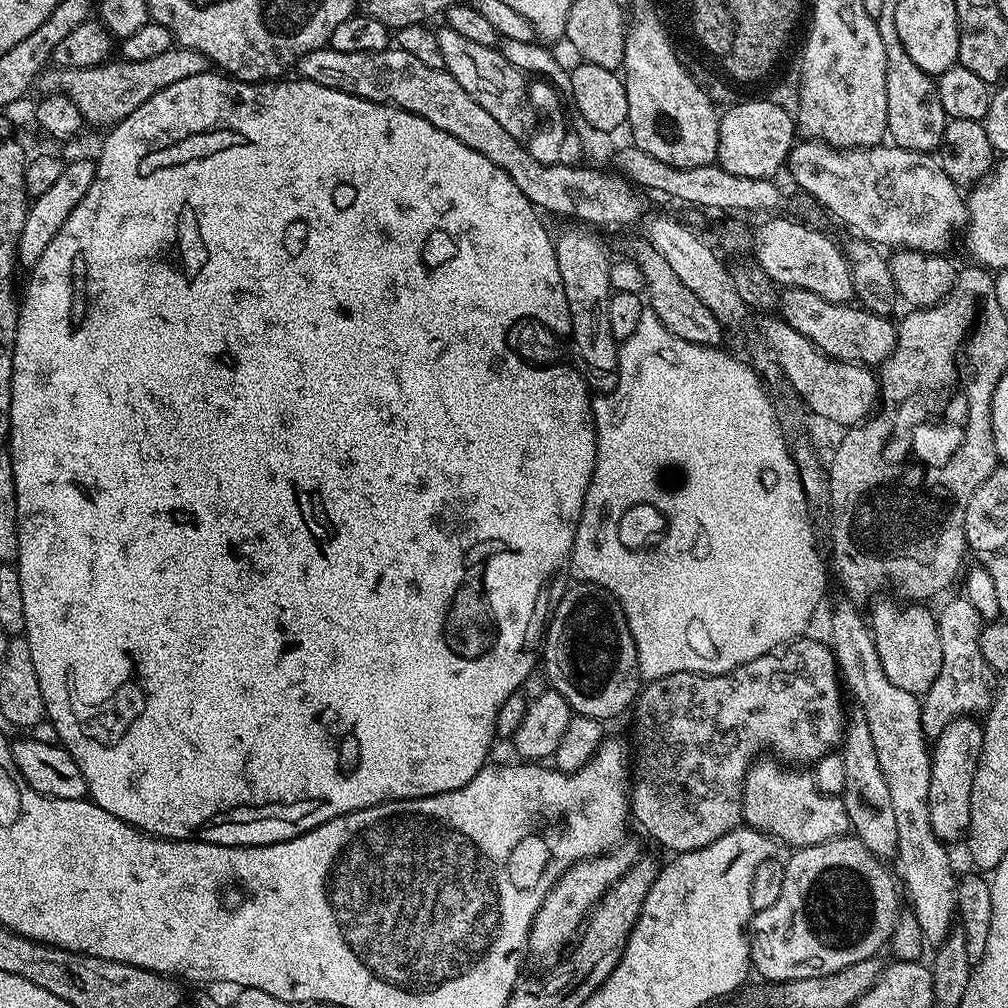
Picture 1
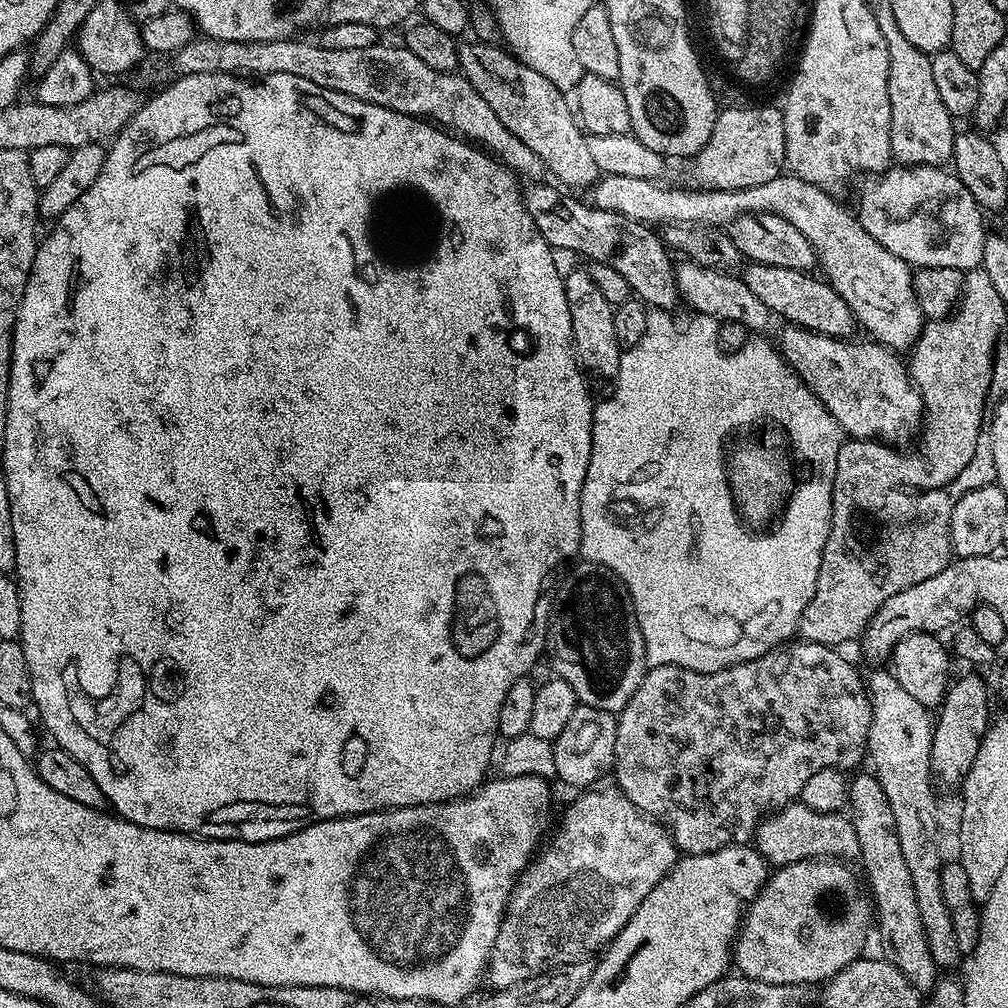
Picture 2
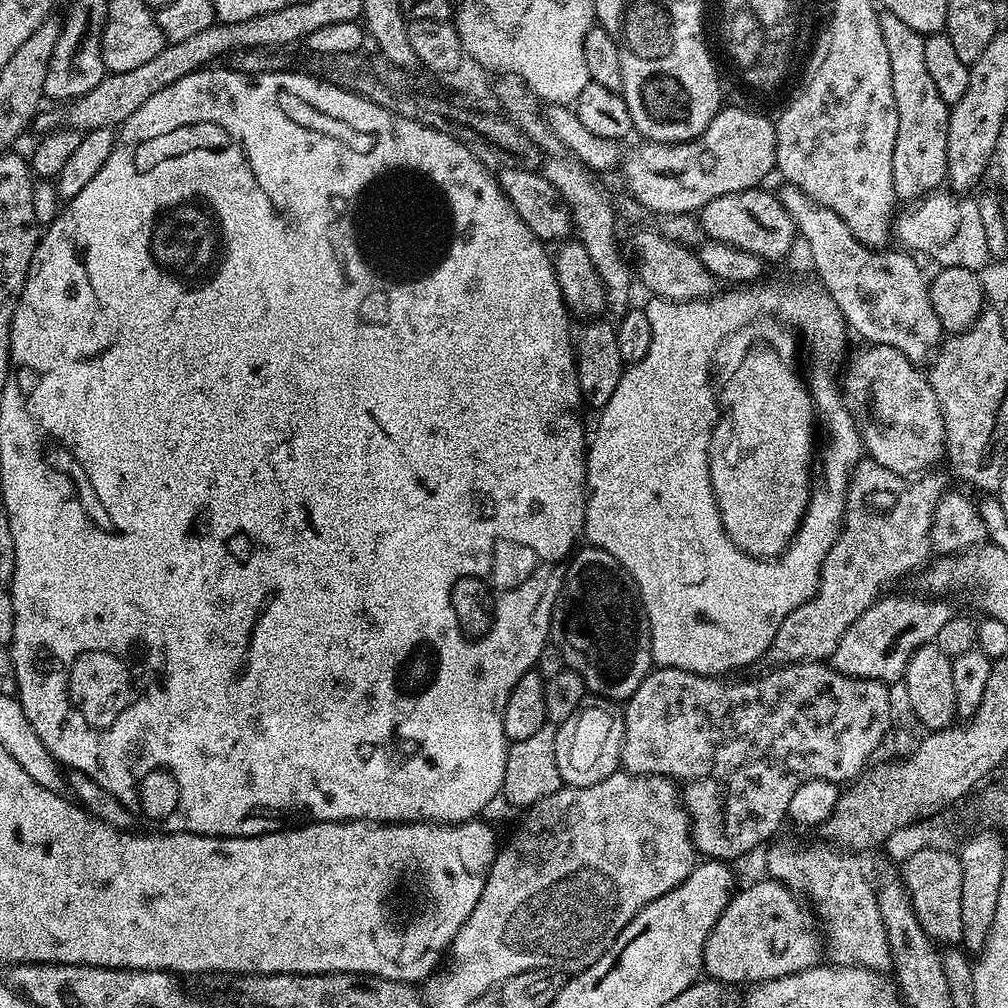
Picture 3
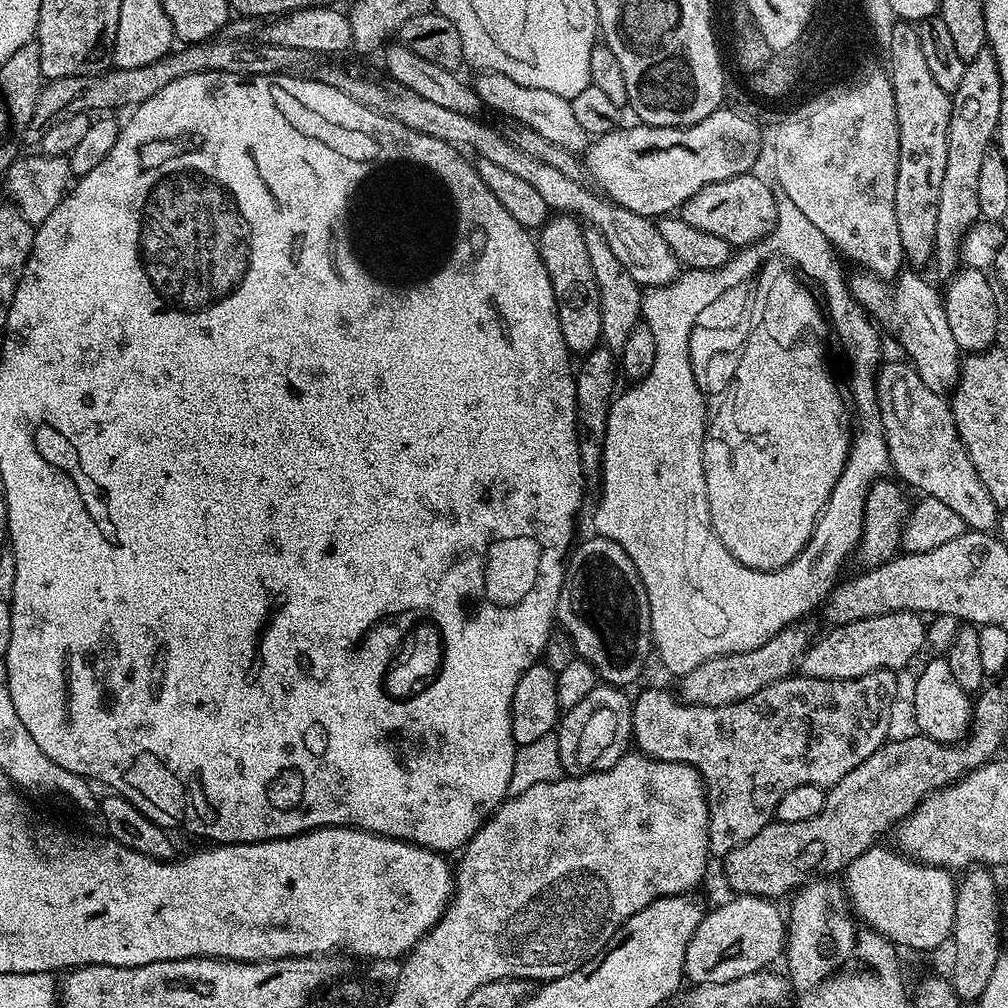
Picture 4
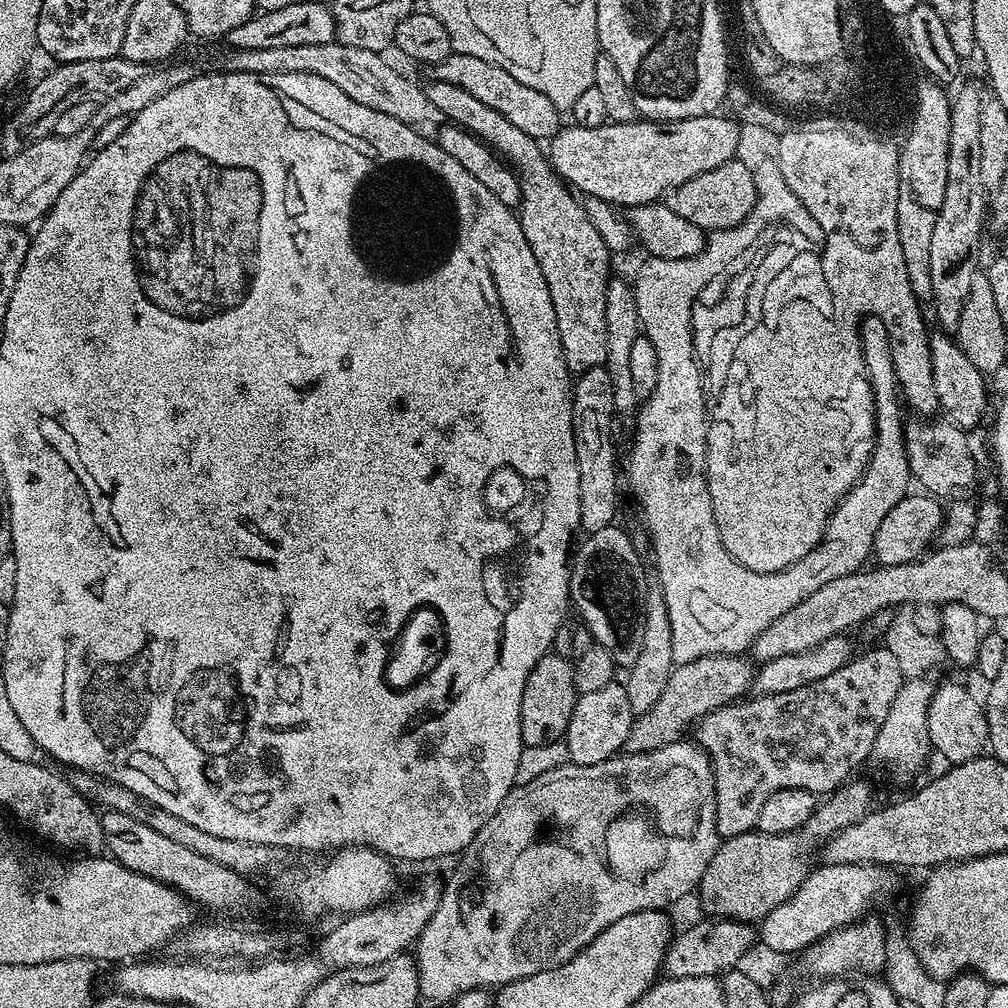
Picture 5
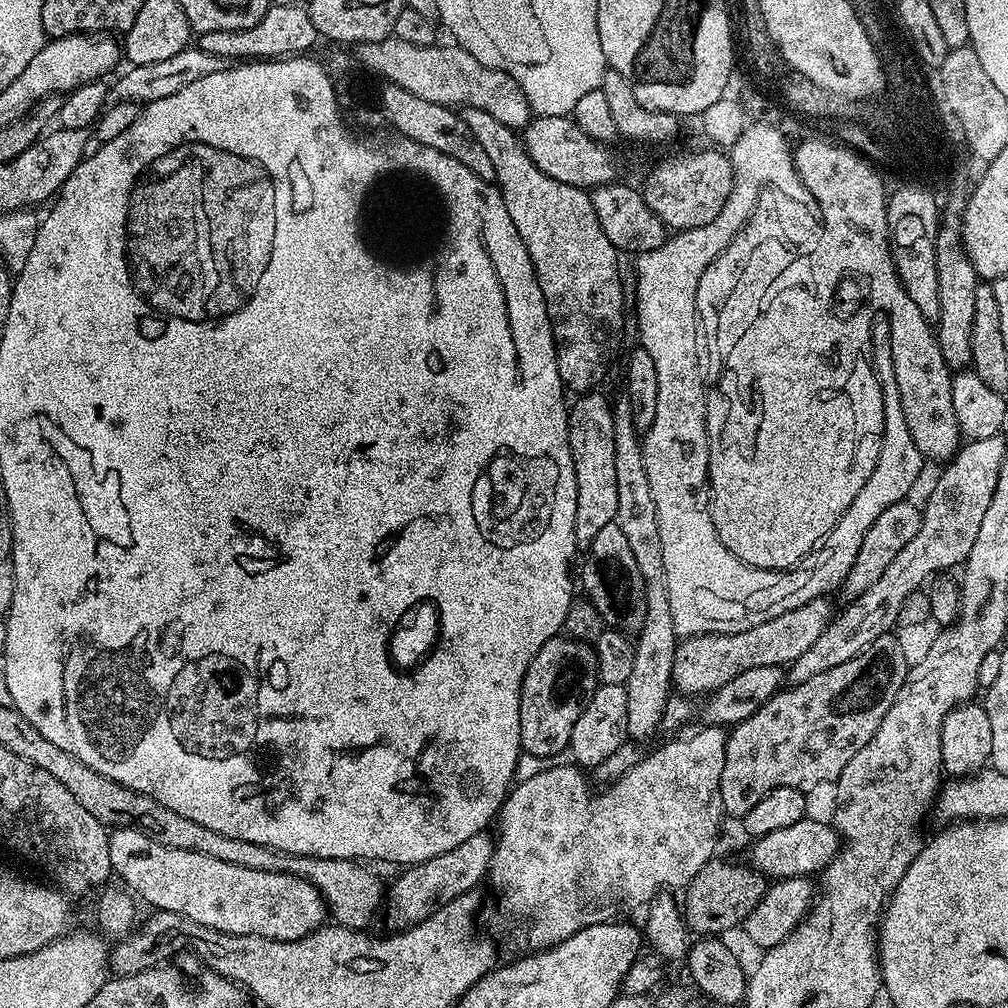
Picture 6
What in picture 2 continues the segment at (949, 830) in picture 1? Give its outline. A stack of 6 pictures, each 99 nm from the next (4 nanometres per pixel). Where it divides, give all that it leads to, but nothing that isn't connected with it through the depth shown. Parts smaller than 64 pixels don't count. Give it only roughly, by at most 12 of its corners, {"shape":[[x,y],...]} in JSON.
{"shape":[[980,676],[948,685],[932,729],[932,775],[959,785],[988,733]]}

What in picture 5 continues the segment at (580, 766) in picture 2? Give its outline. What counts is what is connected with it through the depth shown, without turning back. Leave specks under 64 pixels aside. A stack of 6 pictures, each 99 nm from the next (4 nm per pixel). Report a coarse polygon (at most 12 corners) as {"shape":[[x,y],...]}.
{"shape":[[623,683],[577,695],[562,737],[571,763],[623,749],[633,719]]}

